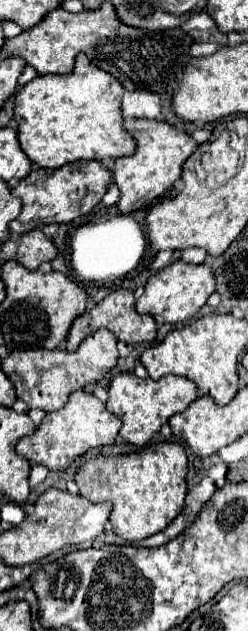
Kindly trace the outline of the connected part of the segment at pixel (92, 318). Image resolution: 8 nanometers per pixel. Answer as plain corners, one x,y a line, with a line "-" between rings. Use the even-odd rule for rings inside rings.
120,289
120,291
114,291
110,293
108,297
104,297
98,305
94,305
90,311
88,311
88,327
92,331
72,331
68,333
68,351
76,351
78,345
84,341
86,335
98,331
98,329
108,329
112,331
120,341
126,341
128,345
134,345
134,343
144,343
144,341
154,341
156,339
156,321
152,315
140,315
134,307
134,293
130,289

